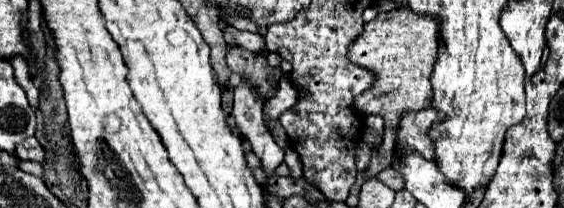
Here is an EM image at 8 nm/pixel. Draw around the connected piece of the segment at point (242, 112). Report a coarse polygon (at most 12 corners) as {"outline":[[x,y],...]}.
{"outline":[[248,83],[234,87],[234,117],[266,177],[284,151],[262,121],[262,101]]}

